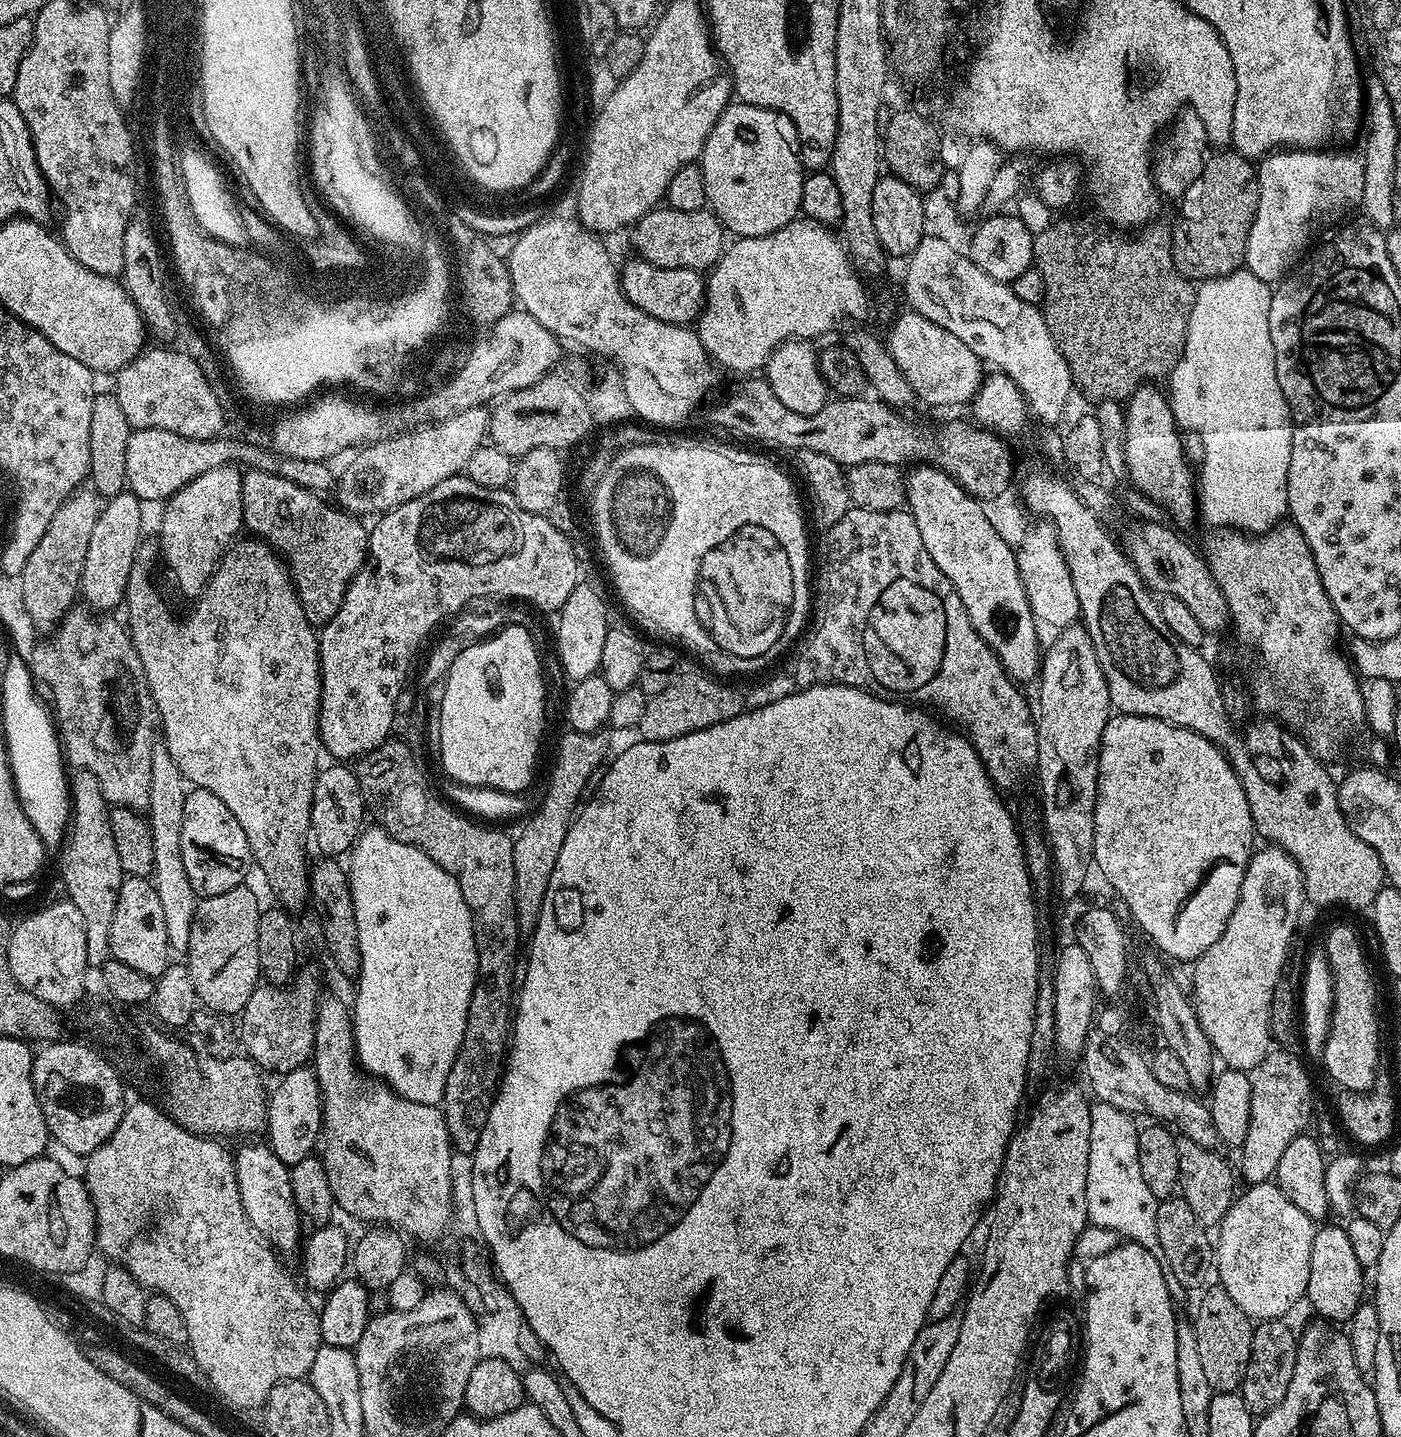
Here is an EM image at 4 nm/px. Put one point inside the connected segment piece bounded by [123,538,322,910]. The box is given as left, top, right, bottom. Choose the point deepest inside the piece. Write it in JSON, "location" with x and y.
{"location":[236,691]}

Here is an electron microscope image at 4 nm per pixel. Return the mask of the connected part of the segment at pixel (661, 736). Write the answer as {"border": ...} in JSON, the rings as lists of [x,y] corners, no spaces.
{"border":[[[681,671],[662,690],[662,694],[654,694],[646,702],[646,711],[638,725],[639,739],[650,742],[666,742],[674,738],[682,738],[699,728],[709,728],[723,720],[734,718],[738,713],[745,711],[746,696],[743,691],[723,684],[715,675],[703,676],[700,672]]]}

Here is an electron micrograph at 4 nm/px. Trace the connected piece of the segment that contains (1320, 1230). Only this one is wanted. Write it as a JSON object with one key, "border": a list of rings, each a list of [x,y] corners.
{"border":[[[1328,1222],[1323,1226],[1317,1227],[1314,1234],[1310,1251],[1310,1276],[1306,1300],[1312,1303],[1313,1310],[1320,1315],[1317,1317],[1323,1318],[1328,1322],[1337,1322],[1336,1320],[1347,1322],[1365,1299],[1364,1276],[1366,1276],[1366,1270],[1360,1265],[1358,1258],[1354,1258],[1354,1250],[1350,1246],[1350,1238],[1346,1238],[1346,1227],[1332,1223]]]}

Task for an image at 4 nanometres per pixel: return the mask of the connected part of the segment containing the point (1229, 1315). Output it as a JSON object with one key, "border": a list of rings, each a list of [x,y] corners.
{"border":[[[1221,1286],[1207,1289],[1199,1300],[1192,1325],[1198,1338],[1198,1350],[1202,1353],[1202,1371],[1213,1393],[1237,1391],[1250,1362],[1253,1321]]]}

